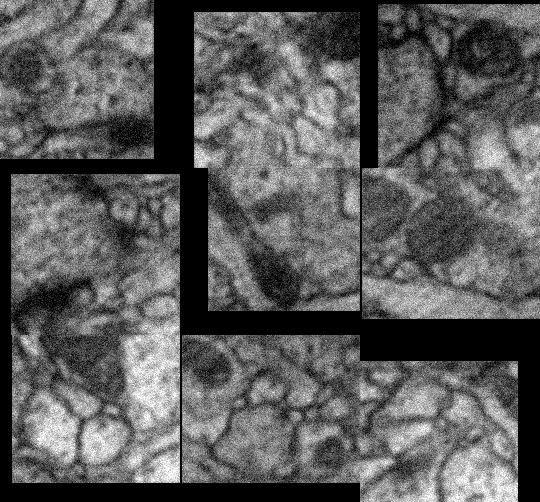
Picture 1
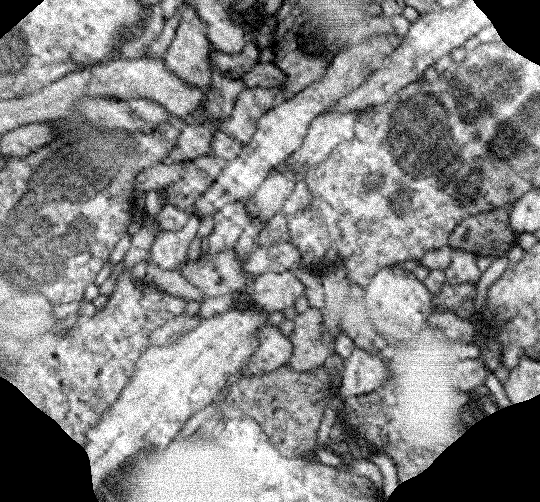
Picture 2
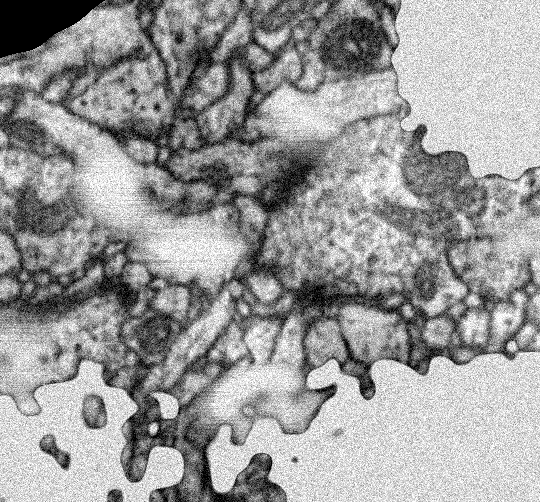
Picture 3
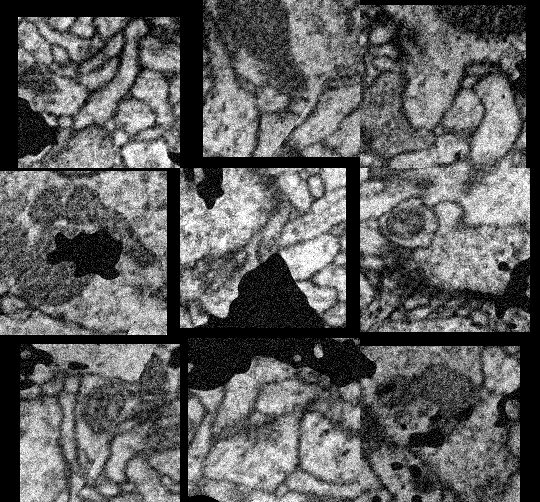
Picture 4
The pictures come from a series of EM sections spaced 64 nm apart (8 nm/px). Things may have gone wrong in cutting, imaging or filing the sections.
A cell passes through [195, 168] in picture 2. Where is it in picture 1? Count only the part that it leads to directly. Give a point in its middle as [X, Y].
[465, 412]

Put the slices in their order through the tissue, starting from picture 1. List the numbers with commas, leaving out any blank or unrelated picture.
1, 3, 4, 2

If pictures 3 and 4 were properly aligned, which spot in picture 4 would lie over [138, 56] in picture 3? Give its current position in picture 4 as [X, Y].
[316, 483]

